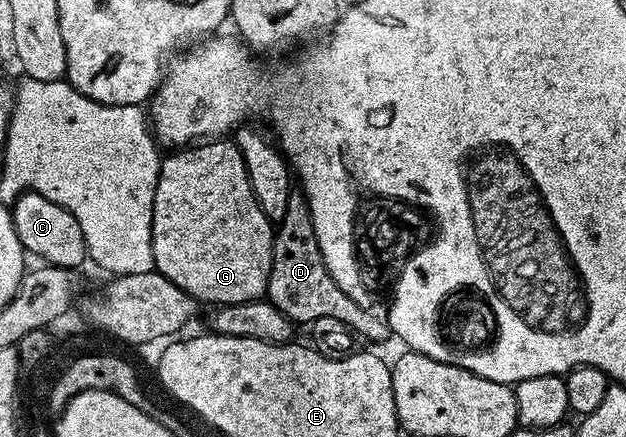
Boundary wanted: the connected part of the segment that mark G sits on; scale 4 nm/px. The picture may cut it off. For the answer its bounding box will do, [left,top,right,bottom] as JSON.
[153,138,275,306]

